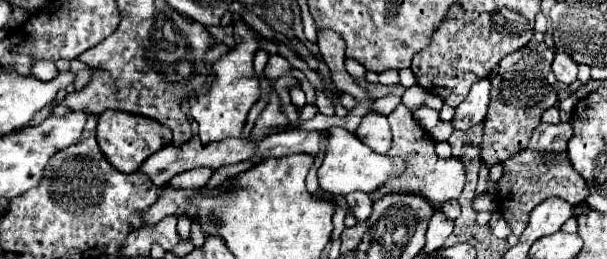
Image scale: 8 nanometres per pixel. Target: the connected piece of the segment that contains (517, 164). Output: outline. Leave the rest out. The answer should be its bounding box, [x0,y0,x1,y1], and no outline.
[495,123,589,237]

